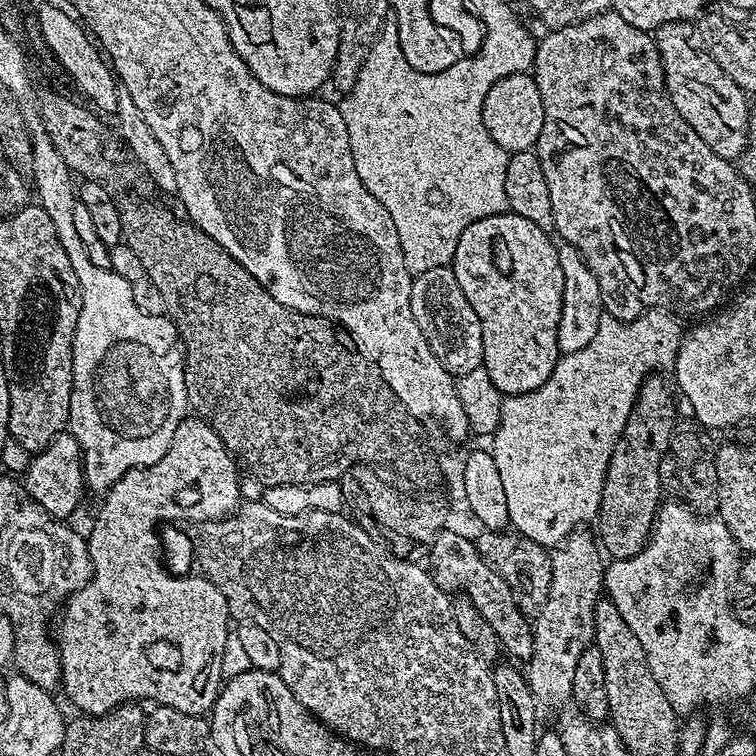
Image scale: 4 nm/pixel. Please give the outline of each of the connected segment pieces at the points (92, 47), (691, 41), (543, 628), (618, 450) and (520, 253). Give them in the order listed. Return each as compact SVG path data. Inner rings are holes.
M44 4L36 16L36 24L40 27L40 36L44 39L45 46L52 51L52 56L60 63L61 70L76 83L77 90L85 96L83 99L101 113L115 113L118 77L112 71L109 61L102 58L101 49L94 43L83 23L67 7Z
M675 20L655 29L654 39L658 54L664 67L666 90L682 118L690 122L690 130L714 150L724 160L739 161L744 147L748 144L748 113L750 111L749 93L744 92L714 62L714 58L704 48L704 41L695 23L686 20Z
M573 530L566 539L560 541L558 547L551 553L552 557L552 577L550 578L550 594L547 595L546 603L542 610L534 618L534 654L526 662L524 670L525 680L531 688L537 703L546 706L560 706L571 701L575 663L581 657L595 639L594 610L596 603L602 596L604 586L605 561L600 561L602 557L601 549L598 547L598 540L595 535L584 530Z
M660 374L649 376L638 390L634 406L630 410L630 418L614 446L610 466L604 475L598 513L598 540L603 551L607 555L609 552L612 560L634 558L634 554L638 554L647 546L648 535L652 533L652 524L656 521L656 509L662 503L662 454L666 454L670 434L678 419L677 397L670 384L668 389L668 384L662 377Z
M505 210L497 216L482 218L466 226L454 250L450 267L458 278L458 286L462 286L462 294L466 294L466 302L474 306L478 322L482 322L482 367L490 374L490 382L494 382L497 393L504 396L538 390L538 386L550 378L556 361L562 355L558 346L558 326L562 314L564 279L557 245L552 245L553 237L548 235L545 229L534 226L534 222L526 222L526 218Z

